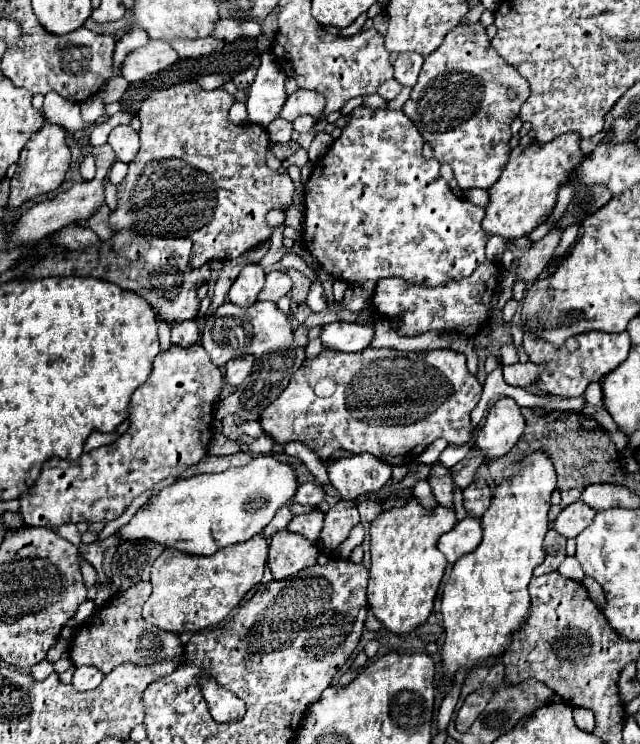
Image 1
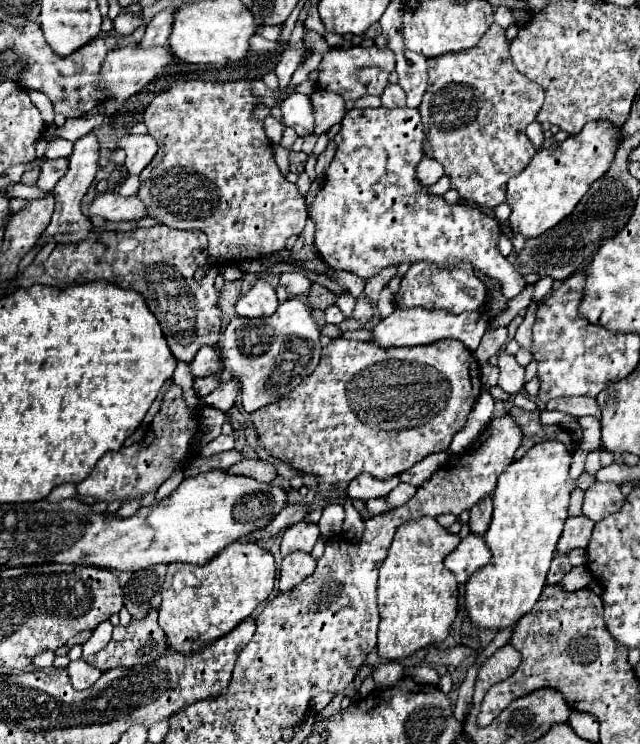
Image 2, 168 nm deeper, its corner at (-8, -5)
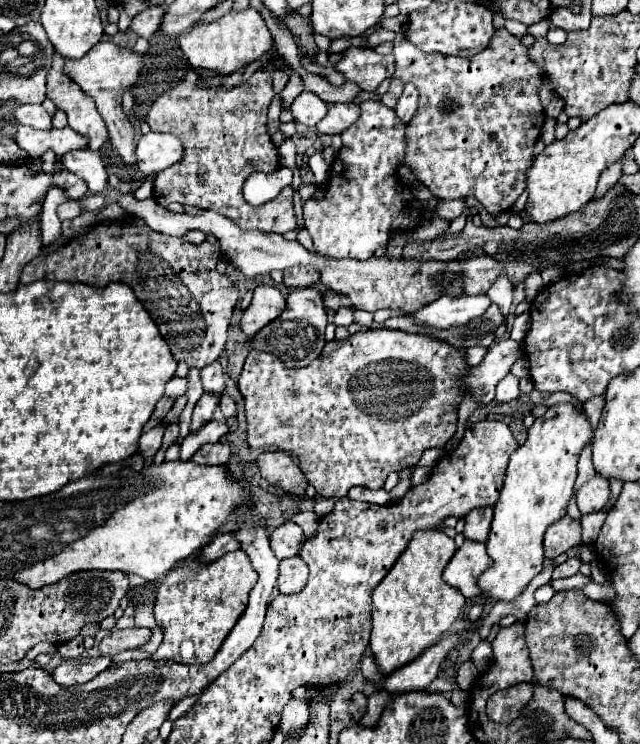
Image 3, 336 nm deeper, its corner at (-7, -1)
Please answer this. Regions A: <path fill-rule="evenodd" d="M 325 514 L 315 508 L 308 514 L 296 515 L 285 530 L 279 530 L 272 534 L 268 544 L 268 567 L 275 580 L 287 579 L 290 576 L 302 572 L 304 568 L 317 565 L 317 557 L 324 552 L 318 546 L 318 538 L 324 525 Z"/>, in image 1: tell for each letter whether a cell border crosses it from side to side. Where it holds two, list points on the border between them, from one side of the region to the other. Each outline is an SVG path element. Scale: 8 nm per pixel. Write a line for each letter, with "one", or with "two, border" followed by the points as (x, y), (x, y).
A: two, border (285, 529), (295, 531), (313, 541), (317, 541)

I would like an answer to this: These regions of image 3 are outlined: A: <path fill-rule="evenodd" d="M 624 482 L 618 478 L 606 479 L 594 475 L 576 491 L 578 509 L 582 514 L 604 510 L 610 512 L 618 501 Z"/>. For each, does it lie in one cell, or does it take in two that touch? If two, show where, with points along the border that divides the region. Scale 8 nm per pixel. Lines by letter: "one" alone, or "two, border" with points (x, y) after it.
A: two, border (609, 479), (610, 494), (603, 509)

